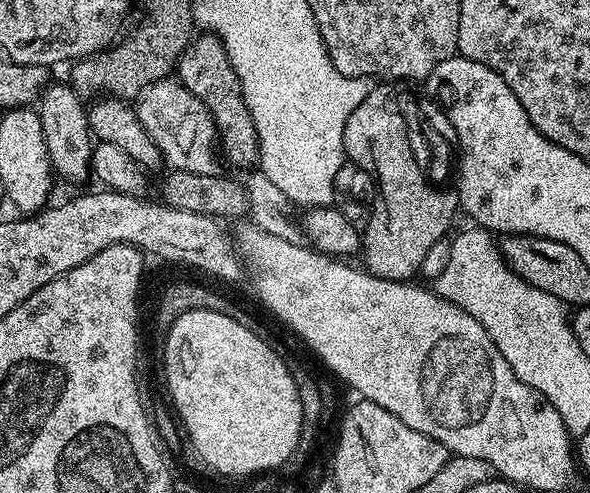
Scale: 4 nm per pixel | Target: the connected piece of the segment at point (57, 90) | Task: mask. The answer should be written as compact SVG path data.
M50 83L40 94L40 104L37 106L37 110L44 131L44 143L48 147L51 170L61 180L62 177L66 181L91 180L92 134L88 109L83 98L79 97L69 84L54 85L54 83Z

